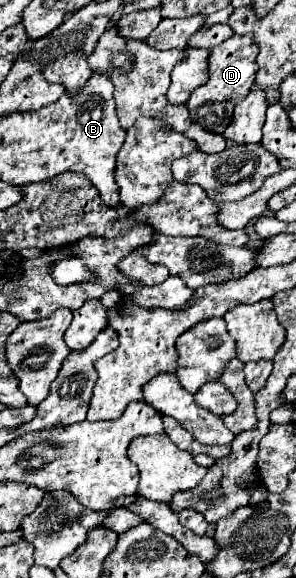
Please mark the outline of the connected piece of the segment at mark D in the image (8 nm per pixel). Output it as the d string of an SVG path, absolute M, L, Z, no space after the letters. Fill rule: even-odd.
M234 34L232 38L228 38L226 42L210 50L210 60L208 60L210 80L204 86L196 88L188 100L190 116L198 126L214 134L222 134L222 130L226 130L226 126L232 122L234 104L246 98L246 94L252 90L256 70L258 70L256 56L258 56L258 46L252 34L246 34L246 36Z

